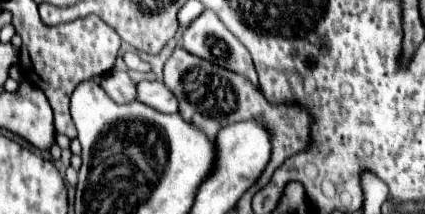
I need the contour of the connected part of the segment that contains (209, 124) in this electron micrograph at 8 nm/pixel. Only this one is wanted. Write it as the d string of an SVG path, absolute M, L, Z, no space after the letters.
M177 47L173 51L173 55L169 57L169 61L165 63L165 79L163 81L165 81L165 87L171 93L175 93L175 97L179 101L179 115L185 121L193 123L195 127L199 127L211 141L217 137L219 129L223 129L227 125L233 125L237 121L249 121L249 119L253 119L253 121L261 121L261 125L267 127L267 133L271 137L271 147L273 149L271 149L271 159L269 159L265 171L261 173L261 177L255 183L255 185L259 185L259 189L271 179L271 175L277 169L277 165L281 165L287 157L291 157L297 151L301 151L297 147L303 147L307 143L307 139L309 139L309 115L303 109L297 109L297 105L269 105L265 101L265 97L261 97L261 93L245 77L239 77L239 75L235 75L235 73L219 67L219 65L213 65L213 63L201 59L201 57L195 57L191 53L187 53L183 47Z

